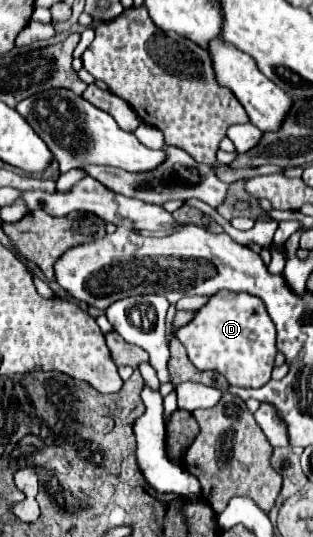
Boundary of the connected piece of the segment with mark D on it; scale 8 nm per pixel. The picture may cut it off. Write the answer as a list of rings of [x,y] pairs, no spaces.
[[[220,290],[194,312],[188,324],[176,328],[174,336],[184,344],[190,362],[198,370],[216,370],[232,386],[260,388],[270,380],[276,356],[276,328],[258,296]]]

